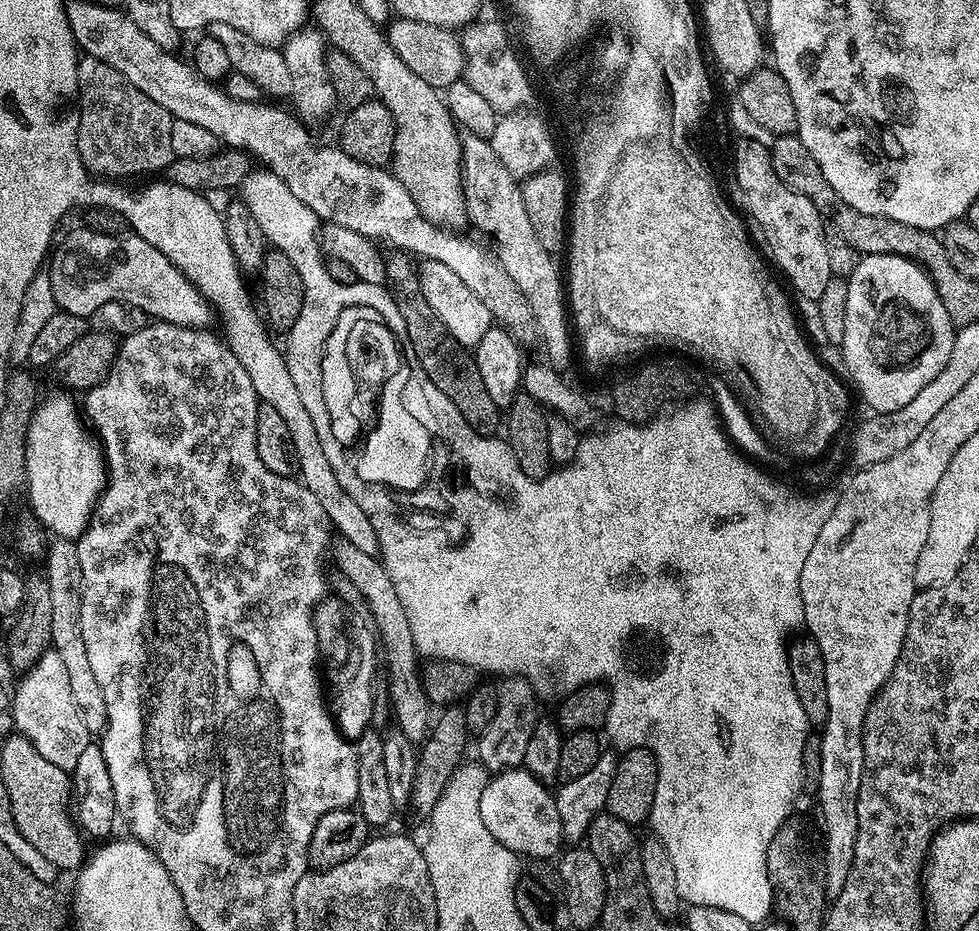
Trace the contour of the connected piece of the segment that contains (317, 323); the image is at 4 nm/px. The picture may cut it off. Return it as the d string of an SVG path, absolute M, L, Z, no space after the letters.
M267 170L249 172L238 189L238 196L246 202L246 206L250 206L254 219L258 221L258 226L262 226L265 241L275 251L284 252L286 258L290 258L294 270L298 270L298 278L304 287L304 301L294 326L286 333L288 341L282 344L282 351L284 361L288 364L298 390L305 398L312 398L314 386L310 380L308 366L320 368L318 362L323 362L325 354L322 342L328 342L342 308L368 304L387 305L390 300L389 289L361 282L343 284L334 282L334 278L330 278L328 266L321 251L321 241L318 239L318 221L315 214L302 202L298 202L298 198L294 198L294 194L290 192L290 186L286 186L286 182L282 182L282 178L278 178L274 173Z

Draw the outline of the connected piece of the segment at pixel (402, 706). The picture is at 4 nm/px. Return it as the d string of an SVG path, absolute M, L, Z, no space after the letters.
M341 539L336 548L335 567L355 588L362 593L362 598L370 606L372 624L378 633L379 643L382 645L382 660L388 663L388 696L392 699L392 712L396 715L395 724L398 731L406 734L406 738L413 742L420 742L428 736L430 731L430 703L424 693L421 682L421 671L418 669L418 653L414 634L410 630L410 618L406 618L406 610L402 610L402 602L398 602L398 590L394 590L394 582L390 582L390 574L384 572L384 565L376 556L358 550L350 541Z

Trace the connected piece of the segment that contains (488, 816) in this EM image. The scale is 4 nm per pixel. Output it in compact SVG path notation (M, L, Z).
M519 767L495 773L482 790L480 809L486 830L490 830L490 834L494 834L494 838L515 852L517 857L533 856L536 860L544 860L561 851L562 833L556 797L544 788L547 788L545 781Z

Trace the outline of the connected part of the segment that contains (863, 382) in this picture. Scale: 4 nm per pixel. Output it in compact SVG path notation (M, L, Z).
M888 252L877 256L861 255L847 281L846 334L838 345L839 351L844 351L844 364L861 398L872 407L873 413L902 410L902 406L911 402L928 383L934 382L942 366L946 366L950 346L954 346L956 328L935 282L915 260L892 256Z

